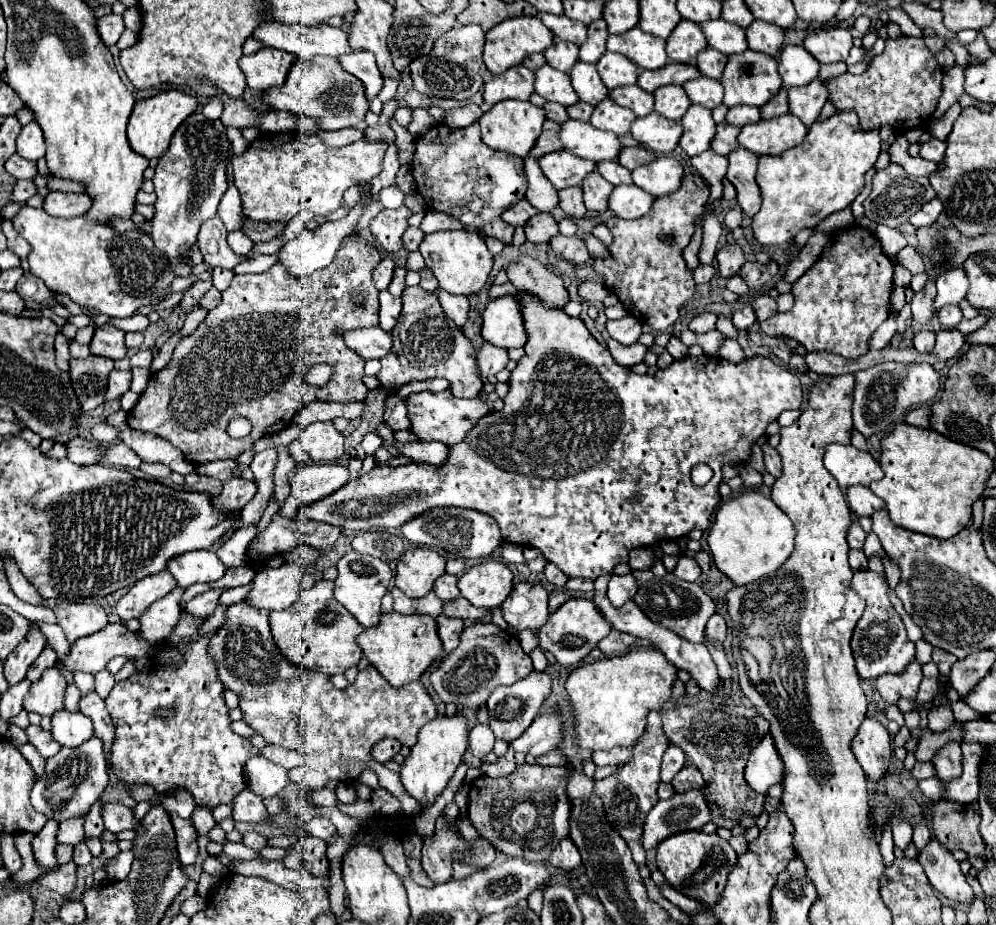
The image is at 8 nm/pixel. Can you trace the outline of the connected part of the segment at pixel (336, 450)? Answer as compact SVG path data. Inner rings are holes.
M312 422L302 430L300 442L312 462L334 462L344 454L344 436L332 422Z

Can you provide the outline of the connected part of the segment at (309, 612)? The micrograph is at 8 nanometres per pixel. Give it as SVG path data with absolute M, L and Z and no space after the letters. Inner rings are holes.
M320 580L310 590L300 594L300 600L286 610L270 614L272 638L280 652L302 670L318 670L326 676L344 674L350 666L356 666L362 658L356 636L364 630L356 624L356 618L334 600L334 582Z

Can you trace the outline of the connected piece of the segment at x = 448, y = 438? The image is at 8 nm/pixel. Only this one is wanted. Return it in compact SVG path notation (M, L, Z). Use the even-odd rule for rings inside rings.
M450 390L446 392L418 392L418 394L410 394L406 398L406 406L408 406L408 418L410 418L410 430L418 436L420 442L432 442L438 440L442 444L446 444L448 448L460 444L466 434L476 426L476 422L486 416L490 412L488 404L482 398L472 398L472 400L464 400L464 398L456 398Z

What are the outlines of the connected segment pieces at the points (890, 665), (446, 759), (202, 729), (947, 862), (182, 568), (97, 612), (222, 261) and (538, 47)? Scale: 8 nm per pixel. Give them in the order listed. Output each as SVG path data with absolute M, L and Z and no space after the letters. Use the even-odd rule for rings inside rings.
M858 570L852 578L854 592L866 602L864 616L858 620L854 636L852 636L852 650L856 658L856 668L862 680L876 680L884 672L902 672L908 660L914 658L914 644L906 636L906 628L902 618L894 612L888 600L888 584L886 578L872 572L872 570Z
M440 716L428 722L418 732L418 742L410 748L410 754L404 758L400 766L400 782L406 788L406 792L418 800L422 810L430 808L436 802L436 798L442 794L442 790L454 776L458 764L462 762L466 748L468 748L468 728L464 716L454 716L454 718Z
M184 612L166 638L166 648L180 652L182 664L174 668L154 666L150 668L150 672L134 674L112 688L110 696L106 698L106 706L116 726L116 738L108 752L108 760L112 764L112 774L122 784L148 784L160 794L174 788L186 788L188 792L192 792L198 806L214 808L218 804L232 804L234 796L246 788L242 768L254 754L258 754L258 748L254 748L248 738L234 734L230 728L232 720L224 702L224 684L218 678L214 658L210 658L208 654L210 638L214 636L214 632L198 634L202 624L204 620Z
M930 840L928 846L918 856L918 862L922 864L932 888L946 896L948 900L956 902L972 902L974 890L966 882L966 876L960 870L960 864L954 860L954 856L942 846L936 844L936 840Z
M214 550L188 552L168 562L168 572L176 578L178 588L188 588L198 582L216 582L224 576L226 566L220 562Z
M58 604L54 608L58 624L64 628L68 642L96 634L108 624L106 612L96 604Z
M218 216L204 220L204 224L200 226L198 250L204 258L204 262L202 262L204 270L208 270L210 266L212 268L216 268L216 266L234 268L236 264L242 262L242 256L236 256L230 250L228 242L226 242L226 228Z
M518 16L518 18L510 18L506 22L496 24L496 28L492 28L486 34L486 46L484 46L484 62L486 68L492 74L502 74L506 70L510 70L512 66L522 64L522 60L534 52L544 52L546 48L550 48L550 44L554 42L554 36L548 28L544 28L544 24L540 24L538 16Z

